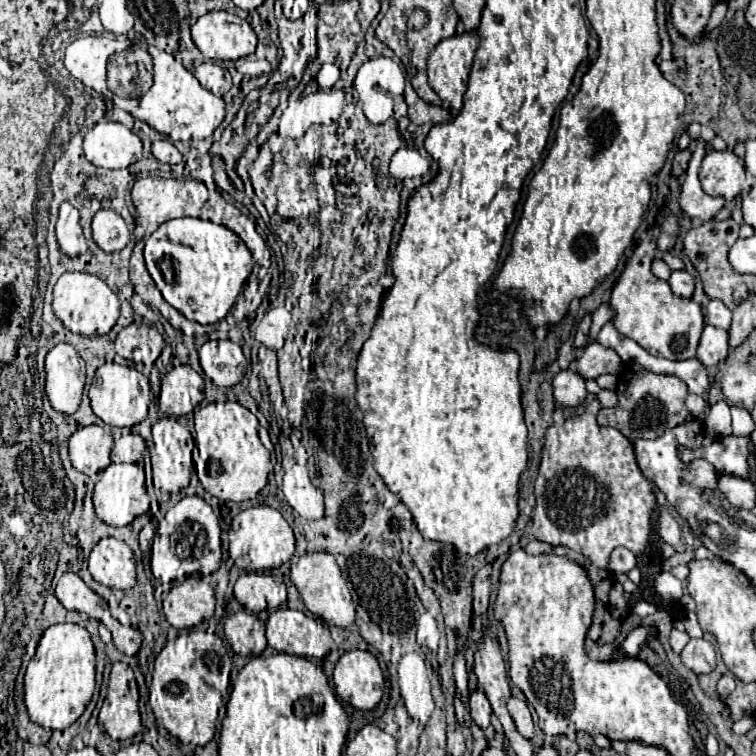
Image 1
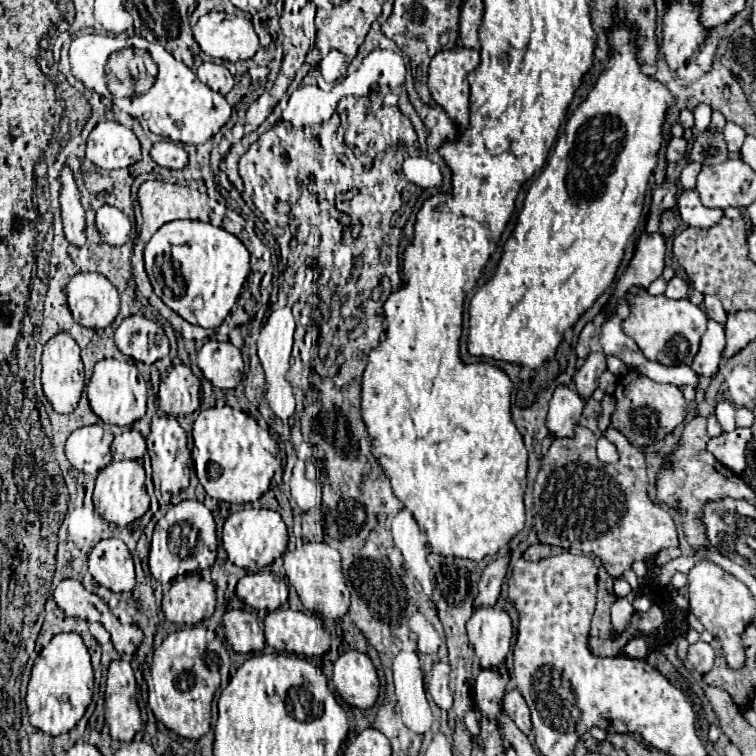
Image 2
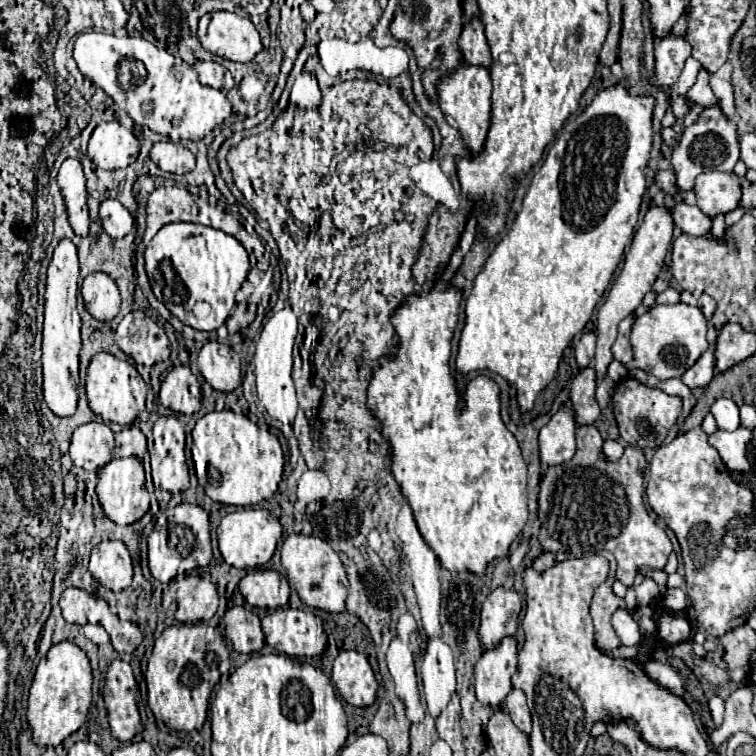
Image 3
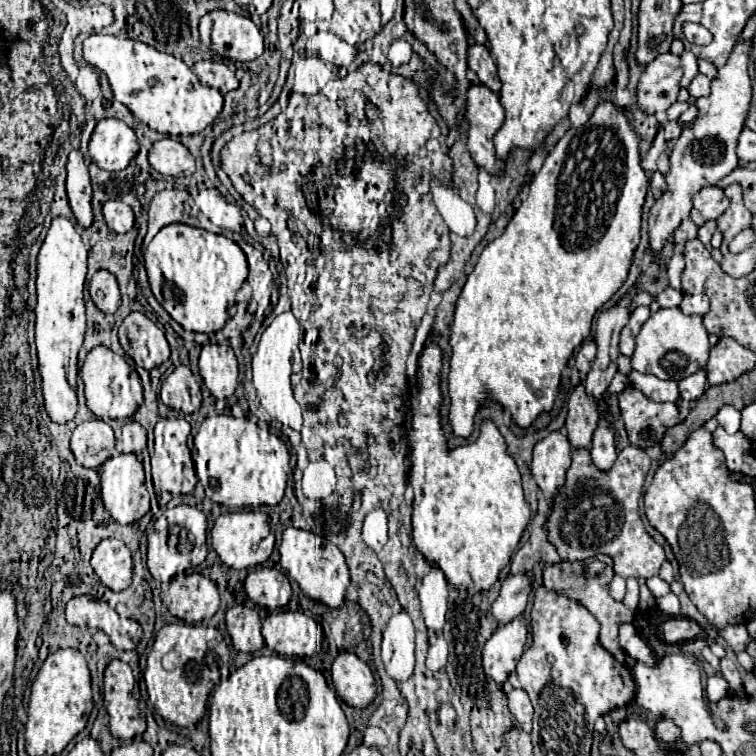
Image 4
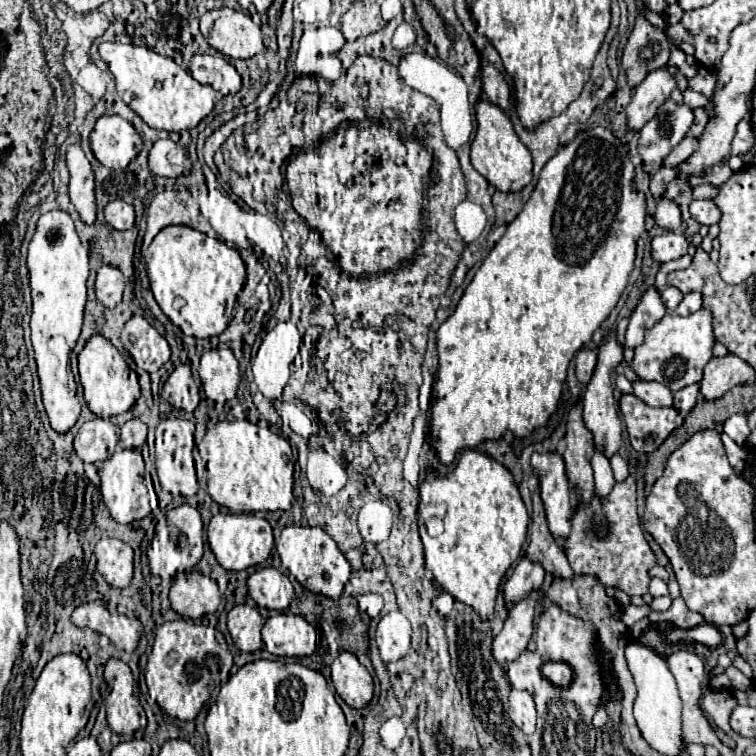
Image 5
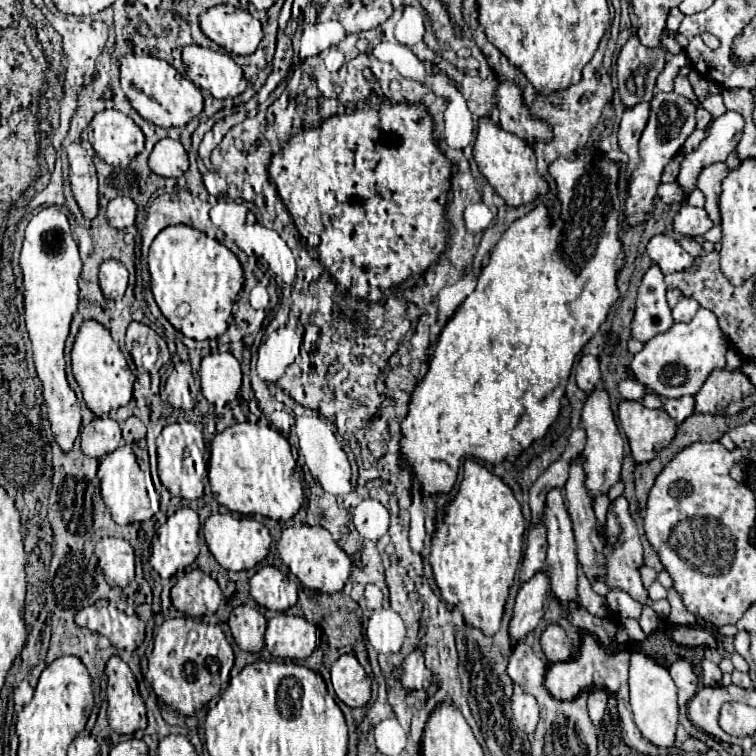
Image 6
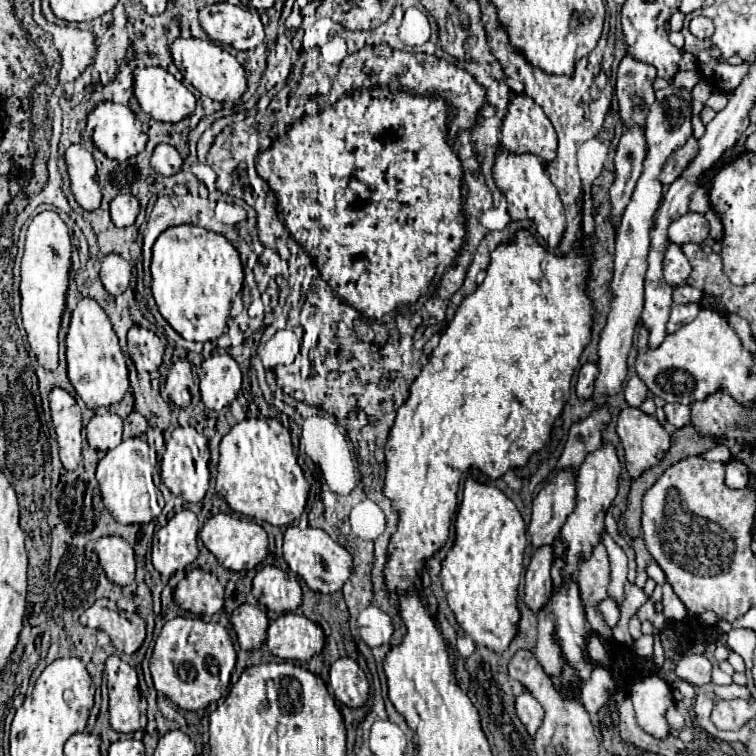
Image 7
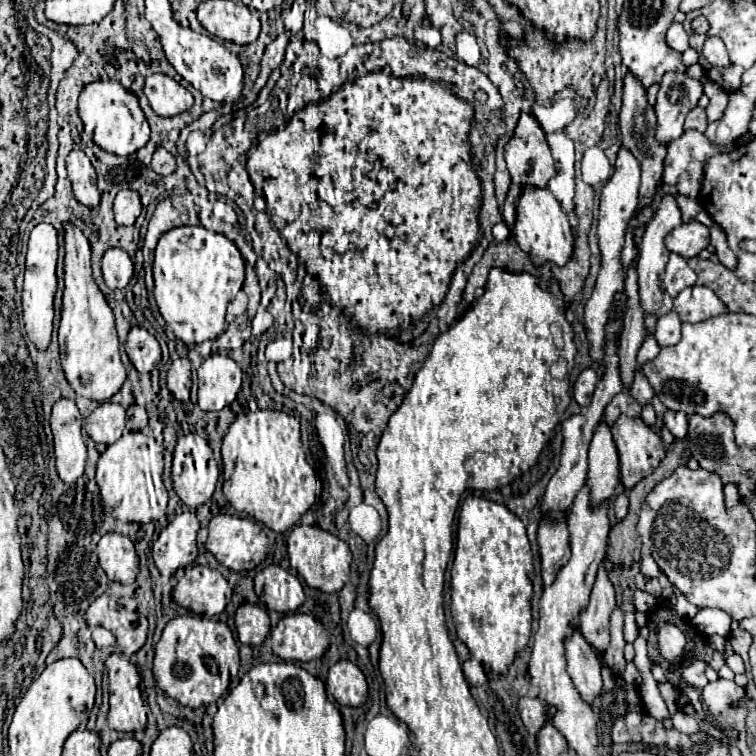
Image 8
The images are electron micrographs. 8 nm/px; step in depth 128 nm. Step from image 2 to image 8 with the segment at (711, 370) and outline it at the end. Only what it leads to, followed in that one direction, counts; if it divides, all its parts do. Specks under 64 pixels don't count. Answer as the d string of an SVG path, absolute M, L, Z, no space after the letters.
M666 410L664 414L664 426L674 434L674 438L678 440L684 440L686 434L688 434L688 418L684 412L672 412L672 410Z

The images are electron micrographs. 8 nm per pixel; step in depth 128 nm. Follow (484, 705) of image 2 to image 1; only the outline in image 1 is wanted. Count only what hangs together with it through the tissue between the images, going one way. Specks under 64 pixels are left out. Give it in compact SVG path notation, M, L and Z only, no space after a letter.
M474 690L470 694L470 714L472 720L482 728L488 730L490 728L490 718L492 718L492 706L486 698L486 694L482 690Z

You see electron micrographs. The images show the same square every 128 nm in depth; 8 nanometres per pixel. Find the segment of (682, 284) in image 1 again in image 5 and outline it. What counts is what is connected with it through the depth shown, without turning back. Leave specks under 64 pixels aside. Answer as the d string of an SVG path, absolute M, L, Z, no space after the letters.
M666 288L666 290L662 292L662 300L664 300L668 312L674 312L676 306L682 302L682 298L684 298L684 296L682 296L682 292L680 292L678 288Z

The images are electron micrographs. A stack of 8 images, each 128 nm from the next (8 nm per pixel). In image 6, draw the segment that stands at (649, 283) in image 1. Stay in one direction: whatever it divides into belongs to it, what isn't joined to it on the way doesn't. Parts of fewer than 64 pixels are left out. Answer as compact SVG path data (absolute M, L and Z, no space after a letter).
M700 308L692 322L674 324L668 332L648 340L644 348L634 354L630 368L640 384L662 398L682 398L686 394L694 396L714 370L726 368L728 350L732 350L732 346L718 326L716 316L710 310Z

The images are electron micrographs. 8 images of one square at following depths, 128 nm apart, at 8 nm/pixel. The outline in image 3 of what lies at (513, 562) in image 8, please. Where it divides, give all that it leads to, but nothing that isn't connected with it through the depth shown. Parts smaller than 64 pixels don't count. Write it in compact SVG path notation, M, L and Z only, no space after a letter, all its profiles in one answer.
M432 288L428 292L428 296L412 296L406 300L404 306L400 306L394 314L392 314L392 324L396 328L396 334L400 338L398 342L398 352L392 356L392 358L380 358L380 368L374 372L374 378L370 380L370 386L368 386L368 408L374 412L374 416L380 418L382 422L382 432L384 436L388 438L390 446L392 446L392 472L394 472L394 478L396 482L400 484L402 488L402 494L406 496L412 512L414 512L414 518L416 518L416 524L418 524L418 530L424 538L424 542L434 550L434 554L438 556L442 568L450 570L450 572L472 572L476 576L484 576L486 572L486 566L496 560L498 556L508 556L508 548L510 544L514 542L514 538L522 532L526 520L528 520L528 504L526 504L526 464L522 460L522 454L520 454L520 448L518 448L518 442L516 438L506 430L502 418L500 418L500 400L498 400L498 394L500 394L500 388L494 384L494 380L486 378L486 376L478 376L474 378L472 382L468 382L466 386L466 392L464 392L464 402L466 402L466 408L464 410L458 410L458 392L456 392L456 386L454 386L454 380L450 376L450 368L448 368L448 360L450 360L450 340L452 340L452 334L454 334L454 326L456 326L456 316L458 316L458 302L460 302L462 294L460 290L456 288L446 288L442 292L436 292L436 288Z

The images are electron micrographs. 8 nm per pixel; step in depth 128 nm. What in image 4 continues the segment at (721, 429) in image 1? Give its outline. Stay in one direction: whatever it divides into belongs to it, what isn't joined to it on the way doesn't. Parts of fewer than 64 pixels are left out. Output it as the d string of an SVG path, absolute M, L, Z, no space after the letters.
M724 406L716 414L716 420L728 434L734 434L734 432L740 430L740 412L736 408L732 408L732 406Z

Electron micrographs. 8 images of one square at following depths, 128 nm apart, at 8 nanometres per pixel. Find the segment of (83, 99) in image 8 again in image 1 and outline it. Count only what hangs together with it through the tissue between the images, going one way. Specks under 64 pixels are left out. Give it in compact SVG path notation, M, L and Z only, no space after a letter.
M98 122L84 136L84 154L94 166L126 168L142 158L142 142L120 122Z

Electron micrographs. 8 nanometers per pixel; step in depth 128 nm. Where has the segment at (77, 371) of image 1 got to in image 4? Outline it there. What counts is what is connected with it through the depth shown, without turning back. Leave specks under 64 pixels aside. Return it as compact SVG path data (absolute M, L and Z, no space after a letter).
M56 216L40 246L36 264L36 348L42 376L44 406L56 424L66 424L76 416L78 400L76 390L66 380L70 362L70 344L82 344L86 332L86 306L84 306L84 280L88 266L88 250L68 218Z

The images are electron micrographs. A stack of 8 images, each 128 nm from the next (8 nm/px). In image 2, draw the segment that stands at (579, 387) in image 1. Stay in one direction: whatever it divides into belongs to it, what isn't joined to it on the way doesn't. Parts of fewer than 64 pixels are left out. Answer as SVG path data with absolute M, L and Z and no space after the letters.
M558 386L550 400L550 412L546 418L548 436L556 438L574 438L574 428L584 410L582 398L574 388Z

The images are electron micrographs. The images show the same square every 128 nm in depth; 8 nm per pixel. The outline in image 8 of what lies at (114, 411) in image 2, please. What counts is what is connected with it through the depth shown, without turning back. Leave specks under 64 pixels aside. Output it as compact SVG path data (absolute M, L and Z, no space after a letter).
M62 222L64 226L64 296L58 328L58 344L62 370L74 392L82 398L104 402L120 390L126 380L126 370L120 362L118 336L114 326L114 314L104 294L92 276L92 248L86 234L74 222Z

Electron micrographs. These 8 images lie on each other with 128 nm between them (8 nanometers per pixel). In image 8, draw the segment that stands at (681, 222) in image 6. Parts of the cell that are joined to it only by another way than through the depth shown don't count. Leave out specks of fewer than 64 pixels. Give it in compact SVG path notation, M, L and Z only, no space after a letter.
M696 220L676 226L666 236L666 248L686 260L698 256L704 248L708 248L708 244L710 244L708 228Z

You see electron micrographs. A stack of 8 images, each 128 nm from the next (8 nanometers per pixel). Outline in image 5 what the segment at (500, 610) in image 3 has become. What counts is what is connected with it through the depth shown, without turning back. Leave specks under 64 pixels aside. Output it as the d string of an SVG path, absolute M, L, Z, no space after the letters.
M522 558L520 564L514 568L512 576L508 578L506 586L504 586L506 606L510 608L518 600L522 600L528 592L540 588L542 582L544 582L544 568L538 562Z

